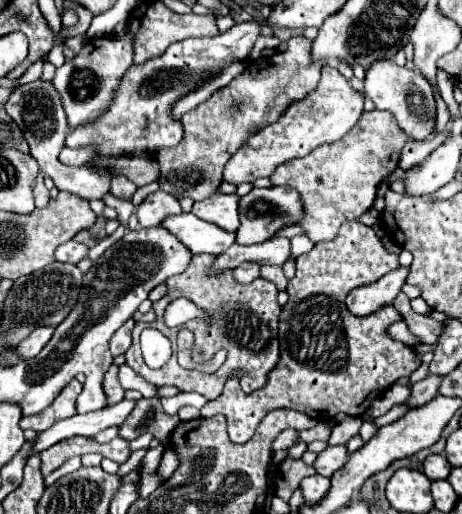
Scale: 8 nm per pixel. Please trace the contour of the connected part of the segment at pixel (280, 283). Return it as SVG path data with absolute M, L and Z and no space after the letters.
M262 266L260 268L260 276L274 282L278 286L278 290L284 290L288 280L284 278L284 272L282 272L282 266Z

